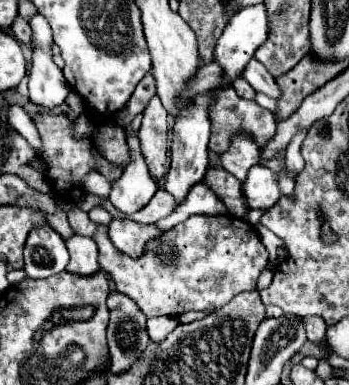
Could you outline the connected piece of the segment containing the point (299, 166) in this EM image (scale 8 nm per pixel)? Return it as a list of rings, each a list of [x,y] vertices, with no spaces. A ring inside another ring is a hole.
[[[305,133],[295,135],[295,137],[293,137],[293,141],[291,141],[291,145],[289,145],[289,147],[287,147],[287,151],[285,151],[285,165],[287,165],[289,173],[291,173],[291,175],[295,175],[295,177],[303,171],[303,163],[305,163],[305,161],[303,161],[303,157],[301,157],[301,153],[299,153],[303,139],[305,139]]]

